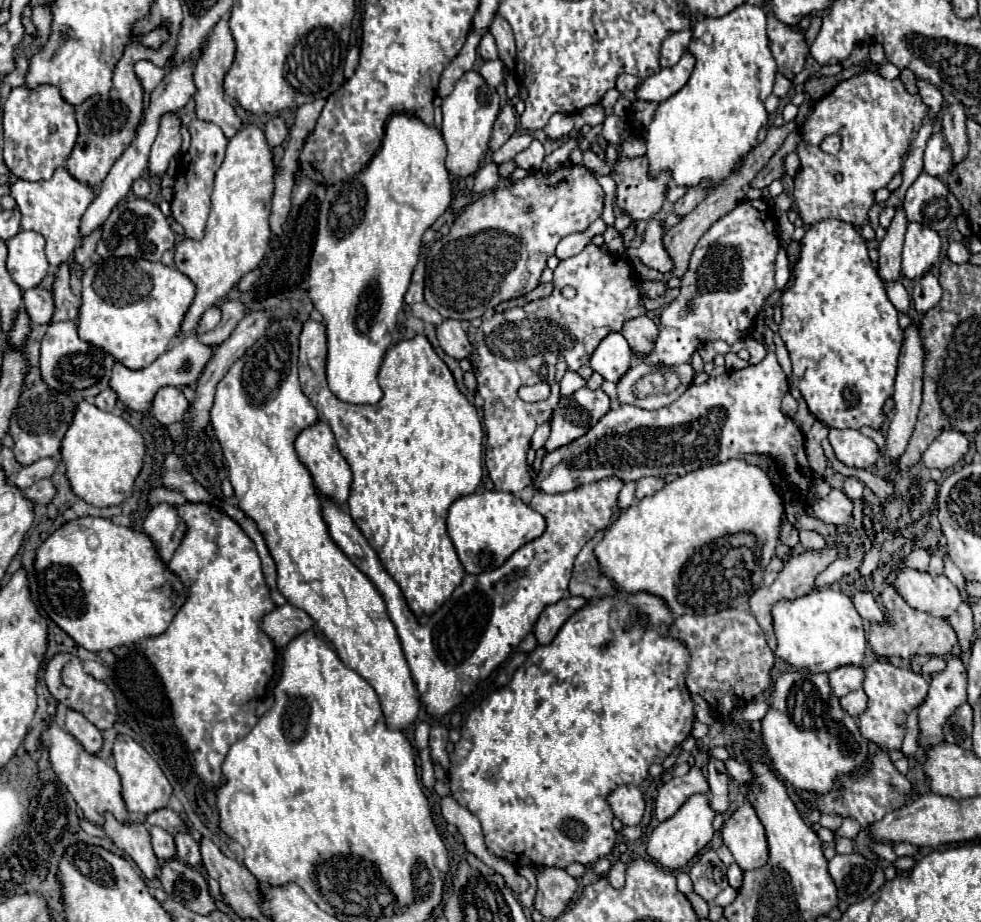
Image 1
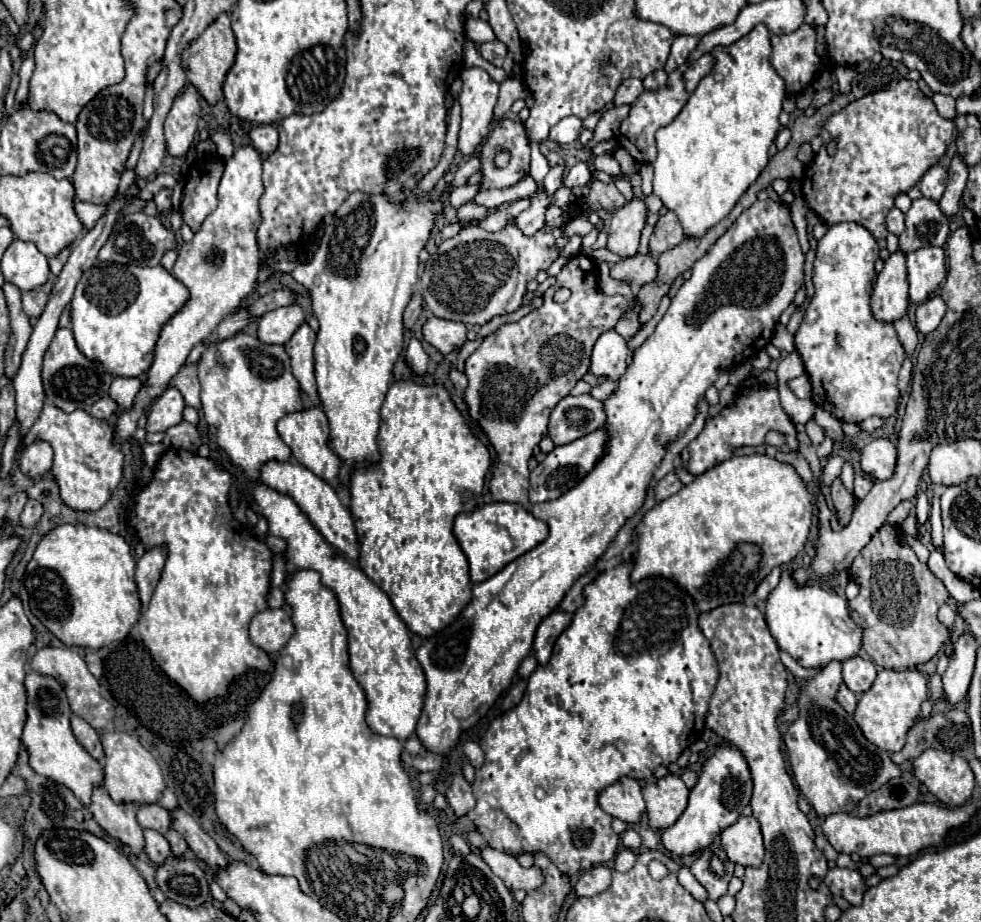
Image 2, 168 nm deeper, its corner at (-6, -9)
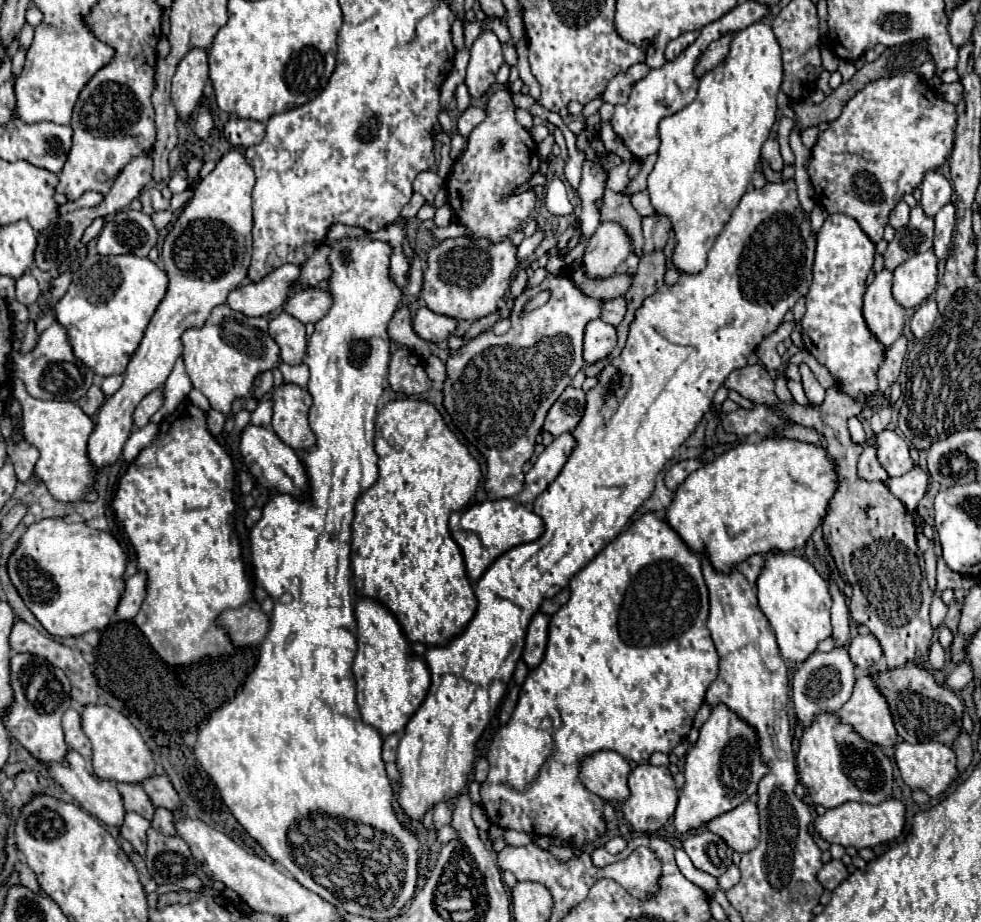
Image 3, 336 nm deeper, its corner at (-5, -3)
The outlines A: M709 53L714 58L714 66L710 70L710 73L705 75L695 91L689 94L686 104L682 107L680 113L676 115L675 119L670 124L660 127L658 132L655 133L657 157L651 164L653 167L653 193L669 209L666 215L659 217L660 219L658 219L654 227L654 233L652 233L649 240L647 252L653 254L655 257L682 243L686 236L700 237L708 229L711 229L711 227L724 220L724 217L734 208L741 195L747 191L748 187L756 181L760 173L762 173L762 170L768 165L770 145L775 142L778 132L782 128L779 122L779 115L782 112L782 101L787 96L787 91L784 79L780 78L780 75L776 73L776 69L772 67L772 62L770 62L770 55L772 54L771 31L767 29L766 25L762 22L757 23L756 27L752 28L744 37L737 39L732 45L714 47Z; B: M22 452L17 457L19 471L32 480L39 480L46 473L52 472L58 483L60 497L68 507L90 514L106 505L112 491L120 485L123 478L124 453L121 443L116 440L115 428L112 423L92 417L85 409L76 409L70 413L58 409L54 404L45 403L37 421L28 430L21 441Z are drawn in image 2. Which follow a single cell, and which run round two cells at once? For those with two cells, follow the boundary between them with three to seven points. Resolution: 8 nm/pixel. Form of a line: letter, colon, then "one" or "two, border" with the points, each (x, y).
A: two, border (669, 210), (677, 216), (686, 235)
B: two, border (22, 449), (38, 437), (45, 440), (50, 445), (53, 453), (51, 471)

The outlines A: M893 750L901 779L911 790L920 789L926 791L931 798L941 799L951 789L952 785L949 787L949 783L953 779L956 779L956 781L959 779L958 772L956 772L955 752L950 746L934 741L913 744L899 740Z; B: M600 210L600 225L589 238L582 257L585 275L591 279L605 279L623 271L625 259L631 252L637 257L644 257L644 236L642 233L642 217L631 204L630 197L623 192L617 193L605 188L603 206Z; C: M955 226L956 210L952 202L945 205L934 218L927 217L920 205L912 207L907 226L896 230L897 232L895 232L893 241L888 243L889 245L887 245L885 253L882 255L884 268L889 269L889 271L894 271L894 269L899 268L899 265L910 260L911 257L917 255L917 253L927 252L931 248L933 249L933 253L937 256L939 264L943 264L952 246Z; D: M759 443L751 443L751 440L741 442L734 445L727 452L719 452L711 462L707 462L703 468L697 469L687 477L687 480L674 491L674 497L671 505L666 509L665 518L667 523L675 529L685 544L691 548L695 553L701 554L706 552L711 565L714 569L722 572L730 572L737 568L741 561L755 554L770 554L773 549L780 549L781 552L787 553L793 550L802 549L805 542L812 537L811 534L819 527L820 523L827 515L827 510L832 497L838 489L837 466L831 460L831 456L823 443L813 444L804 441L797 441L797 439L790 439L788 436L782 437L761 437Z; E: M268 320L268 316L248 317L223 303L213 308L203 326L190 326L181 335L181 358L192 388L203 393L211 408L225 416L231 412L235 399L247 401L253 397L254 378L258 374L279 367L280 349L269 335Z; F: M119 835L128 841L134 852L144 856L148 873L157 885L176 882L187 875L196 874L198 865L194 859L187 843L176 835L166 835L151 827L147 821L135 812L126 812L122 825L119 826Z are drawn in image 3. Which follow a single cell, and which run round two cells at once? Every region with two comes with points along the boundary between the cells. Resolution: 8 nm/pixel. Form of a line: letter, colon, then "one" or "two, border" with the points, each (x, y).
A: one
B: two, border (600, 223), (606, 221), (616, 222), (626, 232), (632, 251)
C: two, border (934, 218), (933, 233), (932, 247)
D: one
E: one
F: two, border (150, 826), (146, 831), (144, 855)

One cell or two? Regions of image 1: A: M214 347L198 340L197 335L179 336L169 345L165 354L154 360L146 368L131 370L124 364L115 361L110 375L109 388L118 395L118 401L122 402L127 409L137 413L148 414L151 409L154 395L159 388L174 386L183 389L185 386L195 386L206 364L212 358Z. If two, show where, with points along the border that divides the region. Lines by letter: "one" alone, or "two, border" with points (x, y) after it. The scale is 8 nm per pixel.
A: one

